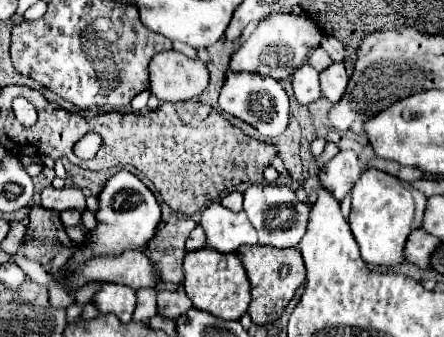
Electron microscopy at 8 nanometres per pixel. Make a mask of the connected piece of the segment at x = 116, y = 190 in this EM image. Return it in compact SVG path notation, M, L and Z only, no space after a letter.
M118 171L114 177L110 177L110 181L104 185L98 197L98 203L100 203L100 209L96 213L96 219L100 221L100 225L96 231L88 233L86 249L80 251L70 261L70 267L76 267L82 261L102 253L122 253L126 249L144 251L146 243L156 233L156 227L160 223L160 205L152 195L152 191L130 171Z

